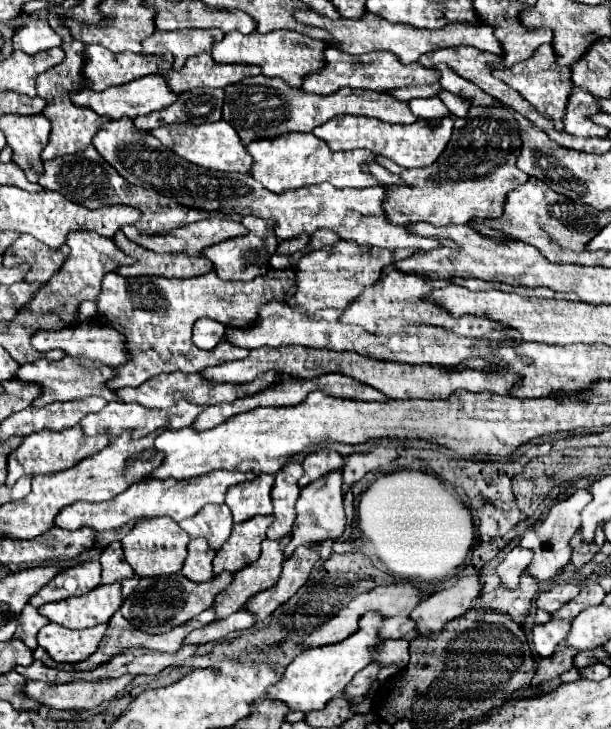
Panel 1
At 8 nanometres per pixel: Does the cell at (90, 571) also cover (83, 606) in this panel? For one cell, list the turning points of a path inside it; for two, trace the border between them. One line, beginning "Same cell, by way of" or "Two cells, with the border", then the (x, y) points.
Two cells, with the border (39, 608), (51, 602), (63, 601), (73, 597), (78, 598), (98, 588), (98, 585), (101, 584)

